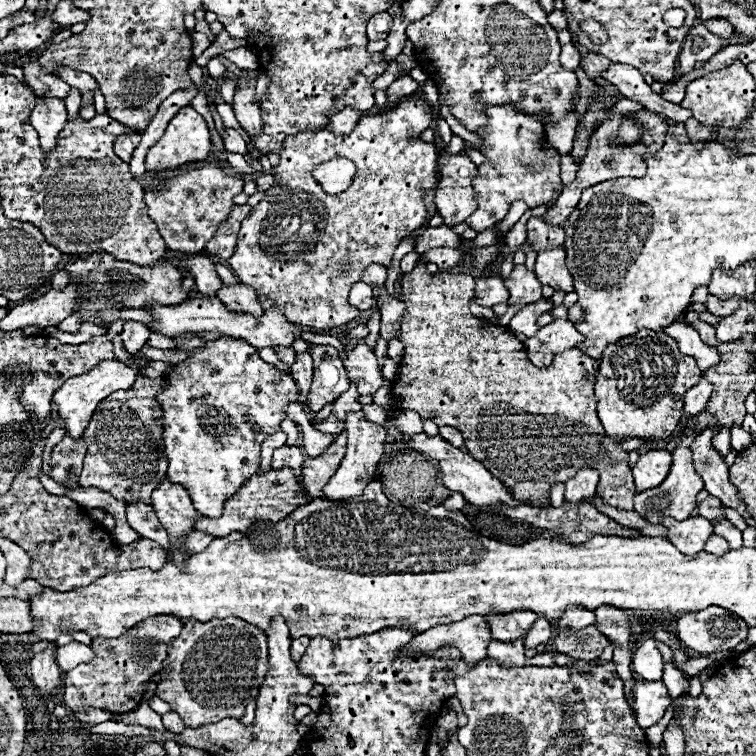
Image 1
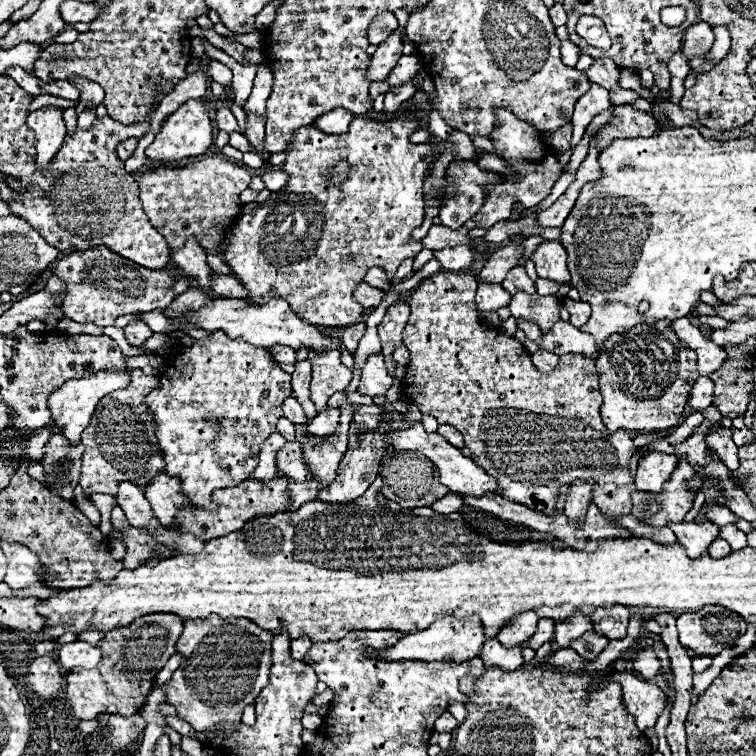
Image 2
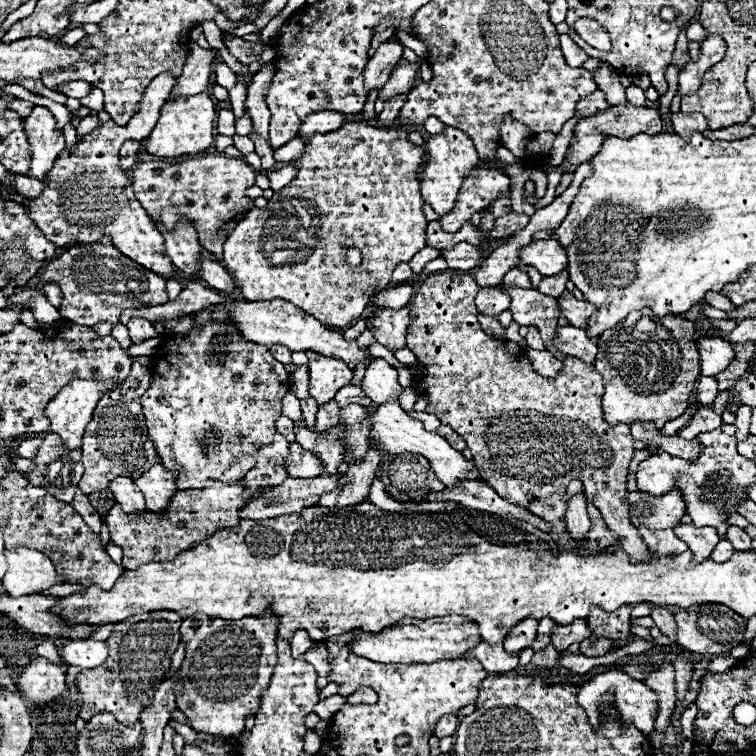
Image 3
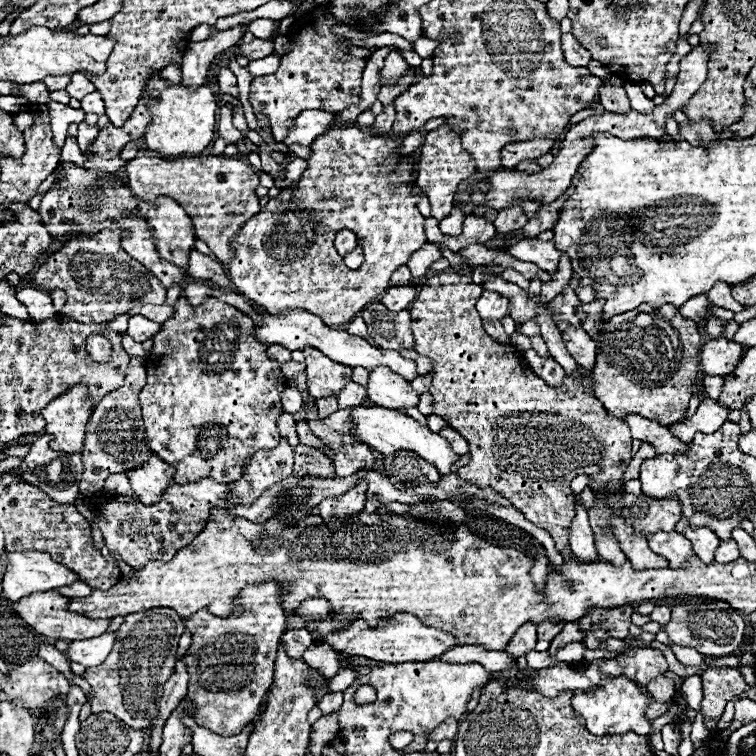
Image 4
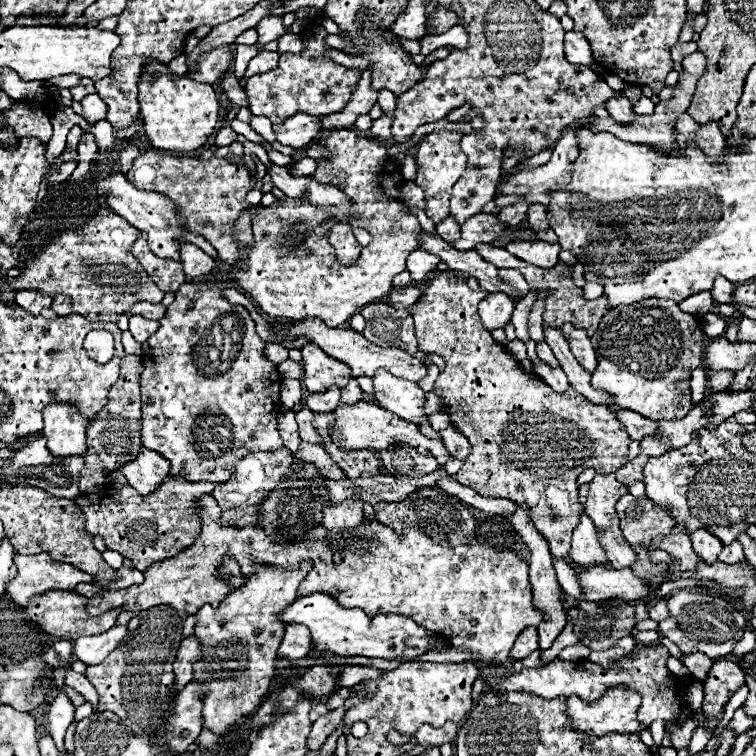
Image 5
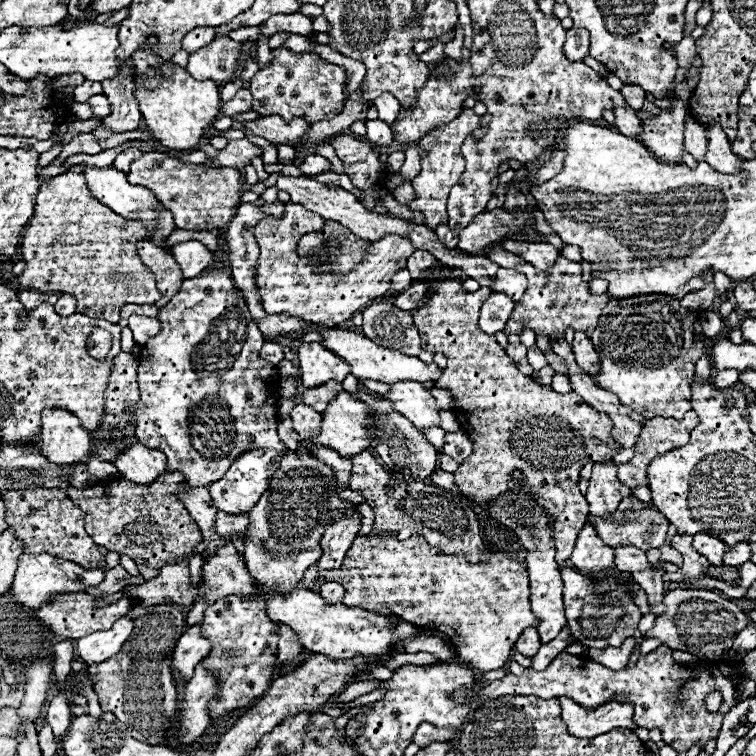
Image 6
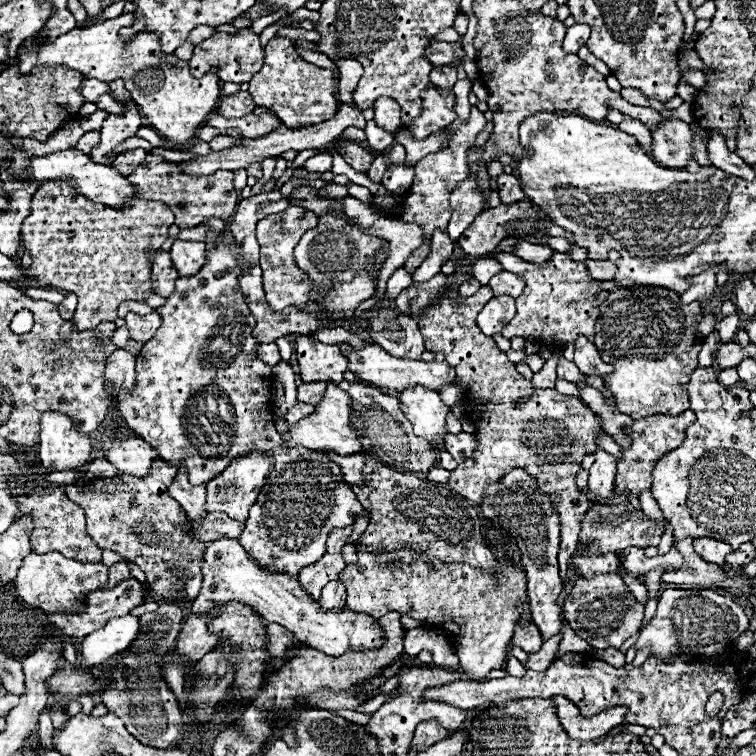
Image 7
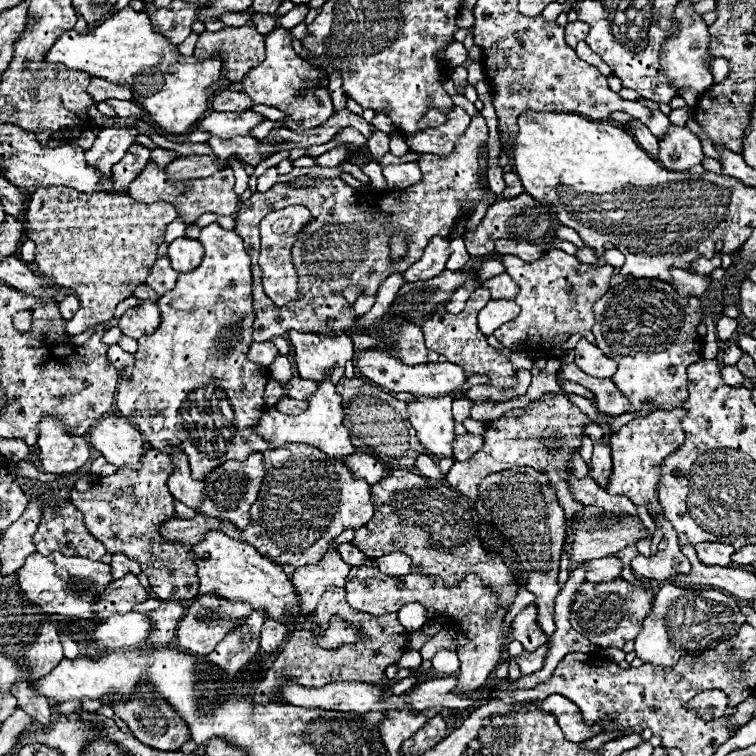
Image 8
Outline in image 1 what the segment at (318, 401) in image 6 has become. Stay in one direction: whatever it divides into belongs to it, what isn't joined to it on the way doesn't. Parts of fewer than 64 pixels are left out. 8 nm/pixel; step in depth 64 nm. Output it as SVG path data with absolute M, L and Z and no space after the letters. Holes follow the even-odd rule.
M328 416L322 424L316 424L316 428L324 434L340 434L344 430L344 422L338 420L336 416Z

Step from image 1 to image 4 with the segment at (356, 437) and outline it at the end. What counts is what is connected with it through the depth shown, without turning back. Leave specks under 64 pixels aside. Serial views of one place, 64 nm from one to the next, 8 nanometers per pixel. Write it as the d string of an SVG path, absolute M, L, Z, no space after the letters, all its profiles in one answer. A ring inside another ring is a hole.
M360 482L358 486L354 486L352 490L344 492L338 498L324 498L318 504L320 516L322 518L330 518L330 516L352 516L352 514L360 512L364 508L364 502L366 502L366 490L368 490L368 484Z

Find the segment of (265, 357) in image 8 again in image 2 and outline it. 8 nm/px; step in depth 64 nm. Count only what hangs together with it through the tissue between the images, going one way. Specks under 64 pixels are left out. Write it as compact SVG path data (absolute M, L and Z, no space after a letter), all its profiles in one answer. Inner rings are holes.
M276 346L276 348L270 348L270 352L274 354L274 358L278 362L284 362L284 364L294 364L296 362L296 350L294 348L280 348L280 346Z

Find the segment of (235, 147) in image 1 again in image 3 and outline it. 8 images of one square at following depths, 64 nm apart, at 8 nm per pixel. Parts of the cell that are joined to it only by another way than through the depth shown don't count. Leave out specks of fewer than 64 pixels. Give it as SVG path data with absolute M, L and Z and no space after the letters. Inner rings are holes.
M235 134L232 139L233 145L242 153L242 155L255 151L254 143L249 137Z

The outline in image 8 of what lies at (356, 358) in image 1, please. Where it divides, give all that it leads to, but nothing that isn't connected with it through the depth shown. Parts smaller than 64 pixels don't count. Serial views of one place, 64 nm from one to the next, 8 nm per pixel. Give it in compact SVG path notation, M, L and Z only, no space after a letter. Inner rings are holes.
M416 396L414 402L408 402L408 422L414 426L418 440L428 450L428 454L436 458L452 456L452 436L454 436L454 420L450 414L452 398L450 396Z

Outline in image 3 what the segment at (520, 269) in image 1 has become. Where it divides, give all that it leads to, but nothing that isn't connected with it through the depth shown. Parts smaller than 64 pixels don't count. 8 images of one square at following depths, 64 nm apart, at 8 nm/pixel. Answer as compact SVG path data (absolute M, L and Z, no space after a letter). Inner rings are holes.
M512 268L512 270L504 276L504 284L510 286L510 288L532 288L528 274L522 272L522 270L518 270L518 268Z

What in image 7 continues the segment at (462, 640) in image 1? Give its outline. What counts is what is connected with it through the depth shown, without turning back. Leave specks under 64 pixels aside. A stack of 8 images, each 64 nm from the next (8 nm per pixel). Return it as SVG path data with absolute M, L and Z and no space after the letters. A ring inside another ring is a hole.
M218 538L204 550L202 562L202 588L198 598L192 602L190 614L208 612L214 604L222 604L228 600L236 600L242 604L254 606L266 622L276 622L286 626L298 642L320 650L328 656L342 656L346 652L360 652L360 650L378 650L384 646L384 630L378 624L378 618L372 618L364 612L354 612L350 608L332 608L322 610L316 600L298 584L284 574L274 574L262 570L260 566L252 564L240 546L238 540L232 538Z

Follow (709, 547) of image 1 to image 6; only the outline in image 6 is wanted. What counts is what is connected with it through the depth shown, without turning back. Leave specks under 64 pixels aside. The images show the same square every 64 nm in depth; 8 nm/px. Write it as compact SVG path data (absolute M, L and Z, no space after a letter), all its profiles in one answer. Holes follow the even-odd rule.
M738 542L736 546L732 546L726 554L724 554L724 564L728 566L742 566L744 562L748 562L748 556L750 556L750 548L746 542Z

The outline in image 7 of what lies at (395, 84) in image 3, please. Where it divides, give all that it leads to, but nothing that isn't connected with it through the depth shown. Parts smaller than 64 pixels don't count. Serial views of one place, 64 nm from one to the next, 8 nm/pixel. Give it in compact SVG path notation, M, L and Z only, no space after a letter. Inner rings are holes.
M380 96L374 106L374 110L378 112L378 116L374 114L373 119L376 124L388 132L396 132L401 126L400 106L388 96Z

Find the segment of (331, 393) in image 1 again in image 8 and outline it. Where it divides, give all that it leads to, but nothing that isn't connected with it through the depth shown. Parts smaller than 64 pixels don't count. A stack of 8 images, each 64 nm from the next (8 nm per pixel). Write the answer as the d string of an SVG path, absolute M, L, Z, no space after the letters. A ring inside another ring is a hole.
M288 332L294 346L298 374L304 380L332 380L334 384L344 376L344 366L354 356L354 346L348 336L326 338L312 332Z

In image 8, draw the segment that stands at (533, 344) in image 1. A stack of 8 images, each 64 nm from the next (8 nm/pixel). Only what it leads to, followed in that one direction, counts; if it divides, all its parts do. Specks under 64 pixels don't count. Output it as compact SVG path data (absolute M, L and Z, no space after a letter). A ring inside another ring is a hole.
M580 340L576 350L576 366L586 372L588 376L596 376L596 378L612 378L616 372L616 362L608 360L600 348L596 344L590 344L588 340Z

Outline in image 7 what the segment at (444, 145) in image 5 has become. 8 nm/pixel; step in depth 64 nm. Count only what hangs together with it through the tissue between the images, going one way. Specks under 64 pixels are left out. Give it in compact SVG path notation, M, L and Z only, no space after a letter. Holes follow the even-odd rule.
M472 108L470 110L470 118L466 122L462 120L454 120L452 126L448 126L446 130L450 132L448 136L448 146L434 152L434 154L428 154L420 160L420 164L416 166L416 178L414 178L414 184L410 186L404 202L400 202L394 210L394 216L398 216L400 220L404 222L416 222L424 228L424 244L414 250L410 254L410 258L406 260L404 268L408 268L410 274L414 274L414 270L426 260L426 250L430 248L430 236L436 228L442 228L448 224L450 220L450 192L456 188L458 182L466 180L468 176L468 164L466 164L466 152L470 146L474 146L474 138L476 134L486 126L486 118L480 110Z

